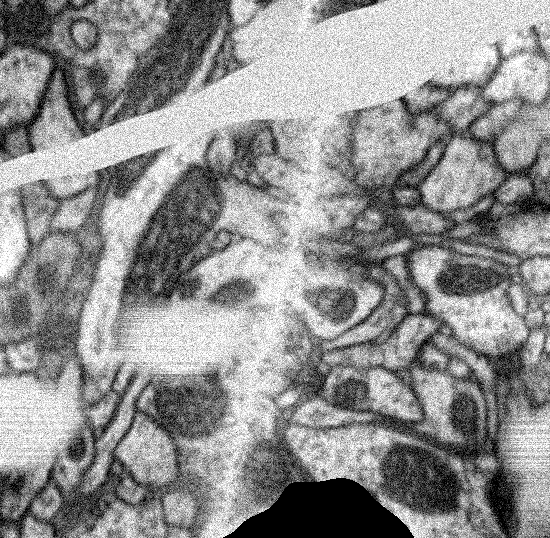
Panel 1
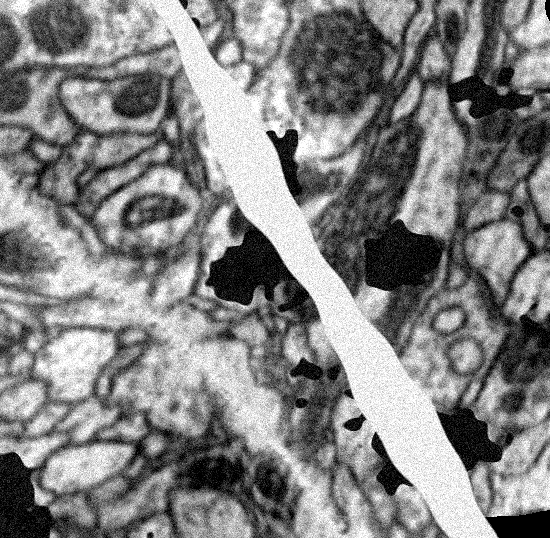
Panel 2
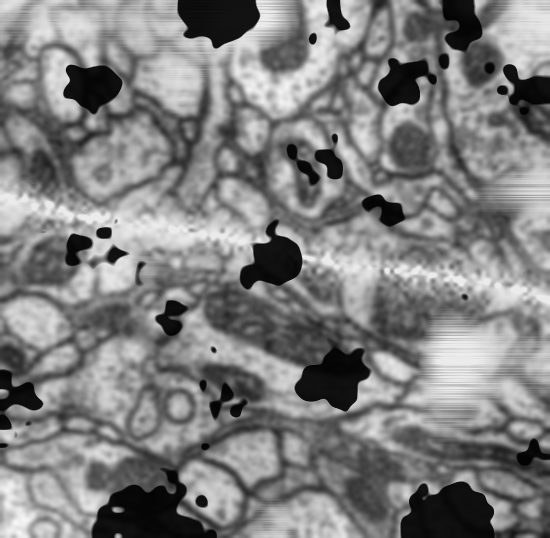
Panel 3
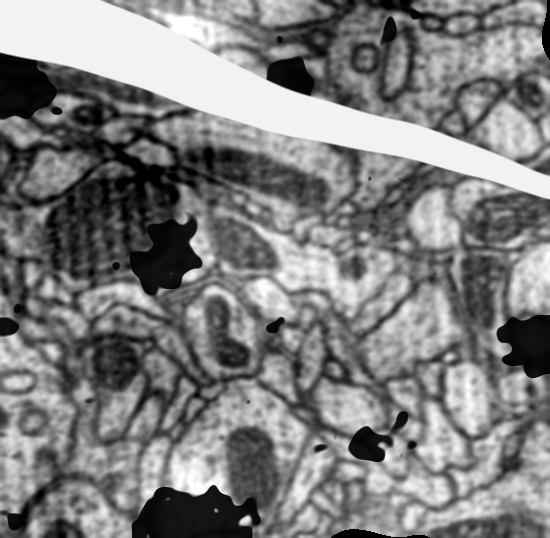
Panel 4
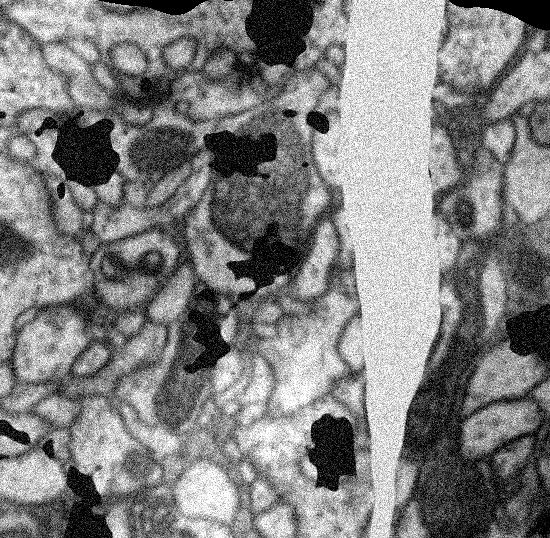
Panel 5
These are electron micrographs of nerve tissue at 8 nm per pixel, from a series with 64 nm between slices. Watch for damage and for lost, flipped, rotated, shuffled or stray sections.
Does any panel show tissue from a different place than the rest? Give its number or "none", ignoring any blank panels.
none

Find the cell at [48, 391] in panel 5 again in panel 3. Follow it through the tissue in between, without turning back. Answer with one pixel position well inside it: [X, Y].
[121, 60]

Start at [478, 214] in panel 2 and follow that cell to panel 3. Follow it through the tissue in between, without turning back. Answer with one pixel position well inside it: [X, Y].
[295, 451]

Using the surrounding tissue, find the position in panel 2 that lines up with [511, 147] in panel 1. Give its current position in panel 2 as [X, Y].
[21, 405]

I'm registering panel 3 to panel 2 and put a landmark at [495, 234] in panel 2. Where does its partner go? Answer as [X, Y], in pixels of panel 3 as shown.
[261, 447]

